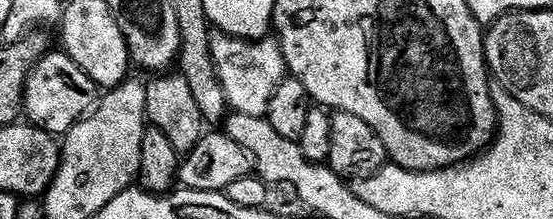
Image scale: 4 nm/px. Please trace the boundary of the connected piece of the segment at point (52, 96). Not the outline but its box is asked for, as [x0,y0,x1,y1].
[25,50,99,137]

